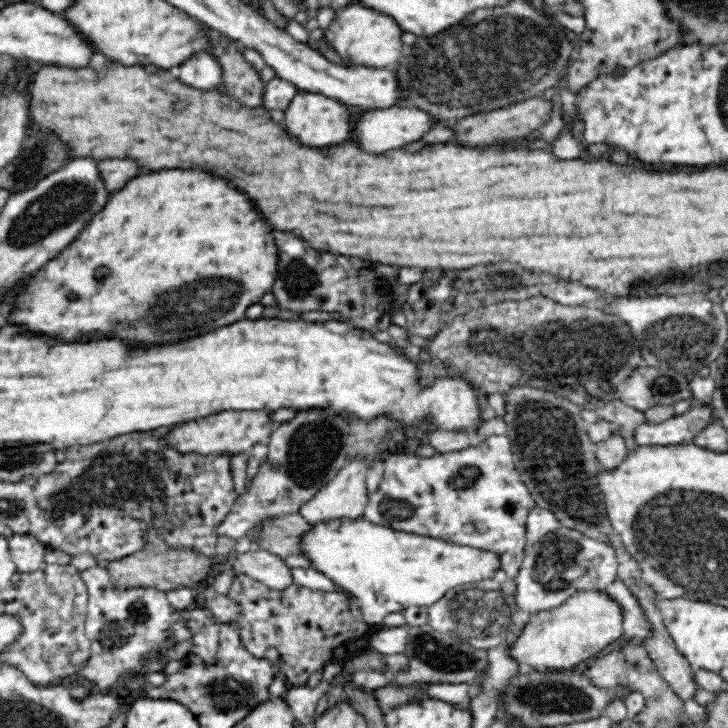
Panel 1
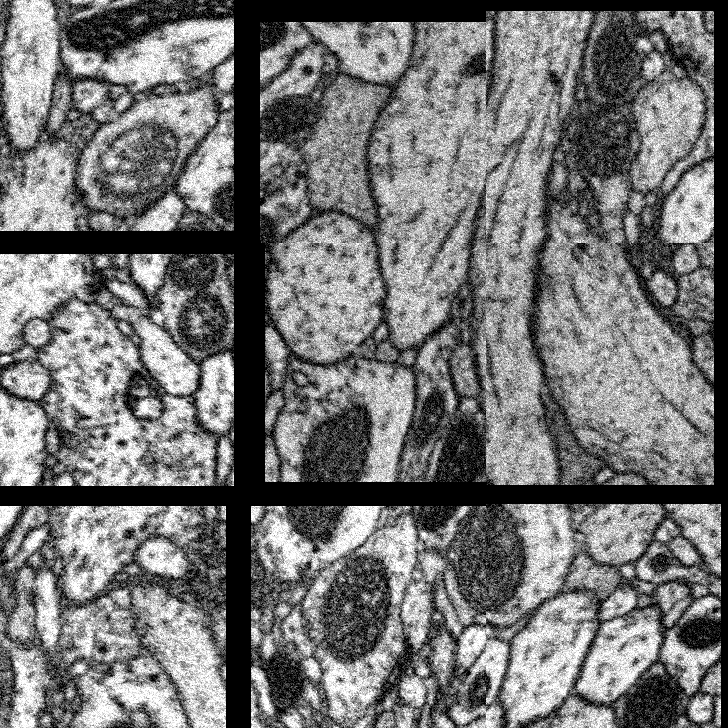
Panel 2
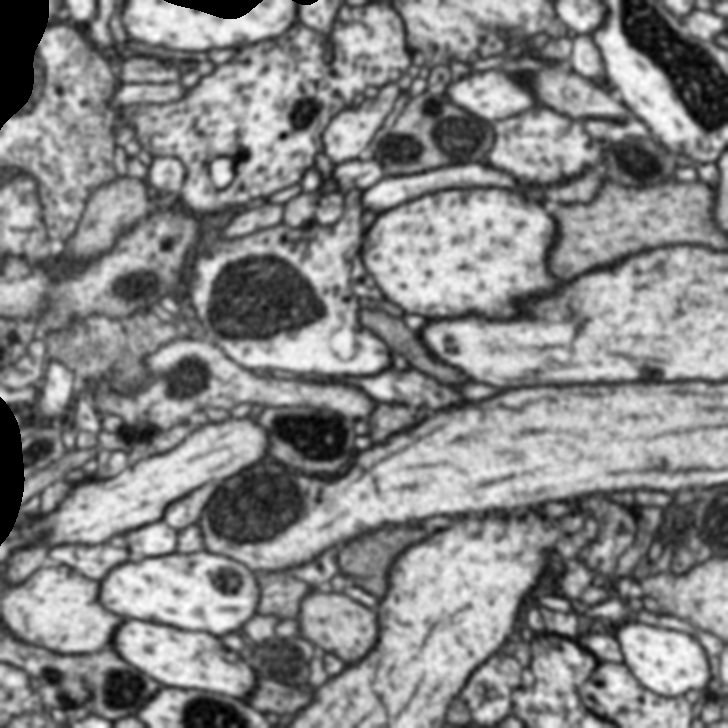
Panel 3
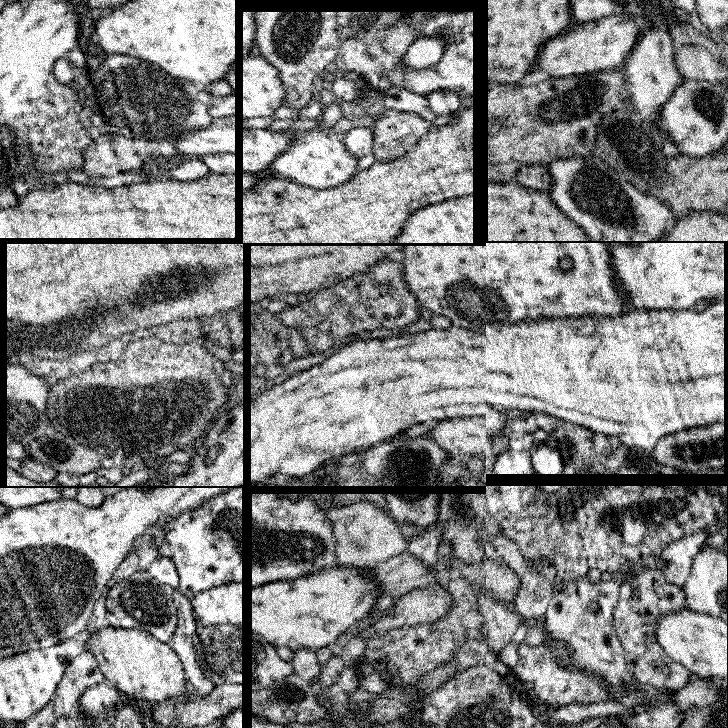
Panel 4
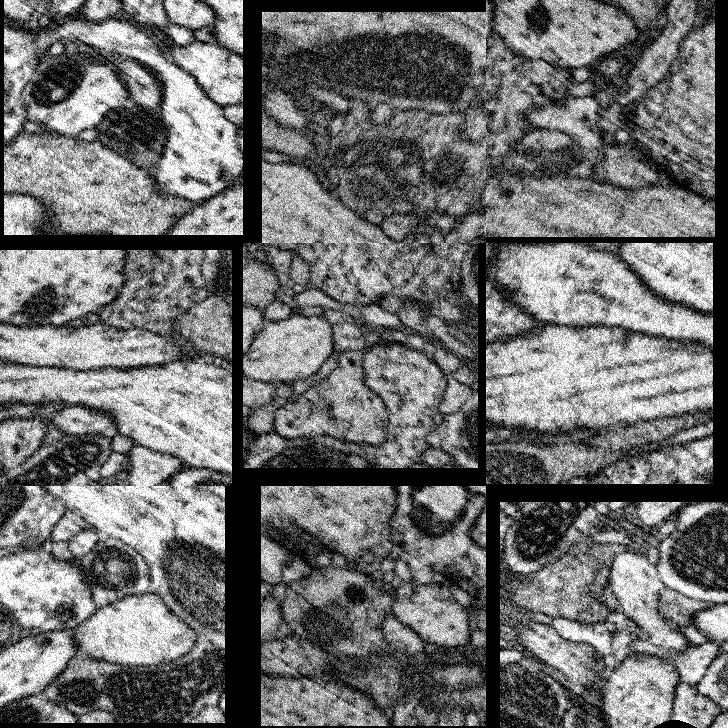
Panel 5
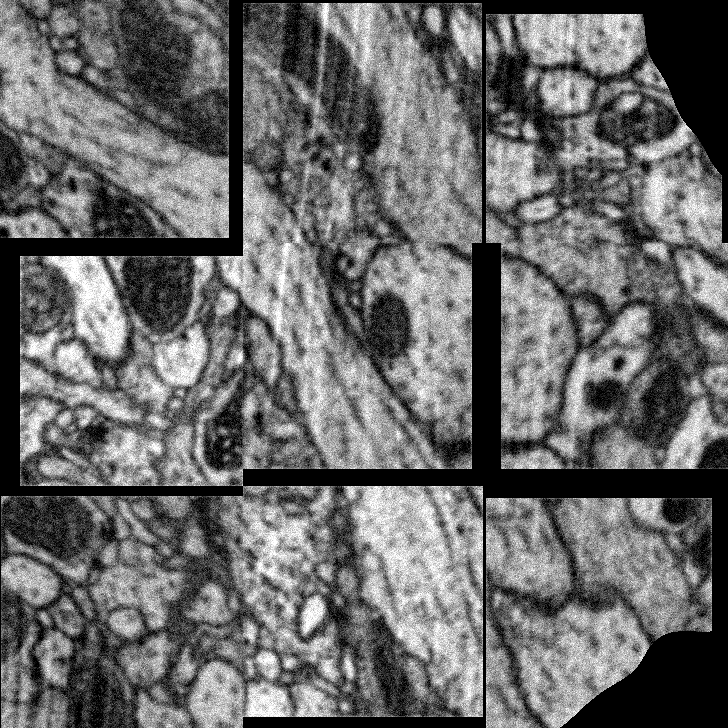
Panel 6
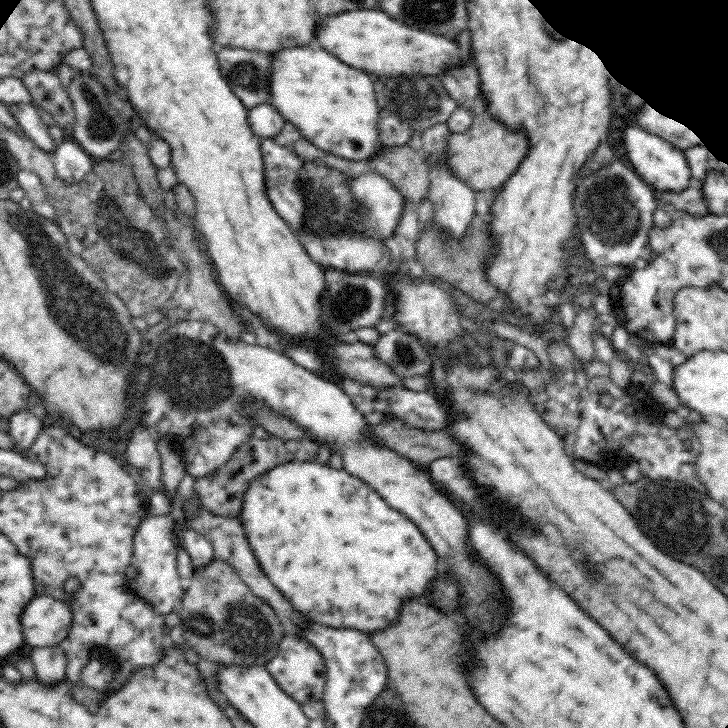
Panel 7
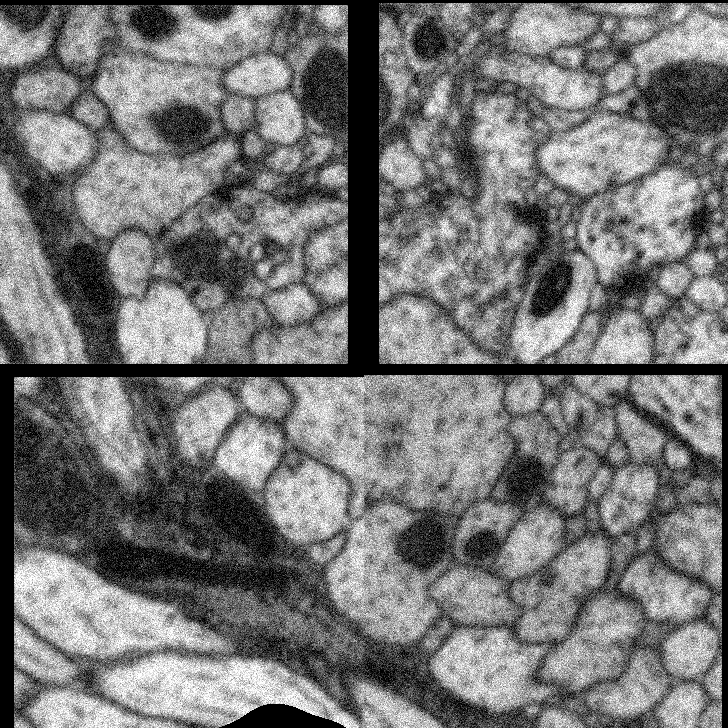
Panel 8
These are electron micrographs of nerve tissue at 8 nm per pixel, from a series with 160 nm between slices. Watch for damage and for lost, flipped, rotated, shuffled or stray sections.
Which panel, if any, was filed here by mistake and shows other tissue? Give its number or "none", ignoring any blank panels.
8

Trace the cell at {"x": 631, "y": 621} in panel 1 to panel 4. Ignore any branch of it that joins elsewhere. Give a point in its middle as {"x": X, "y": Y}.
{"x": 82, "y": 672}

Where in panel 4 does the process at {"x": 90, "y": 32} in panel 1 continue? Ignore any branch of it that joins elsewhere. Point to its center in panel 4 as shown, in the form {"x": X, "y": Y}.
{"x": 505, "y": 27}

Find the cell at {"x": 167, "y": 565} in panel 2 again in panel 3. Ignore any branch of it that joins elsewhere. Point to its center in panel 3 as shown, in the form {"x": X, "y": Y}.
{"x": 166, "y": 175}

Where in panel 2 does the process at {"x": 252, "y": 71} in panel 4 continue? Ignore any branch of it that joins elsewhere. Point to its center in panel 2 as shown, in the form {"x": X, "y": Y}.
{"x": 28, "y": 379}

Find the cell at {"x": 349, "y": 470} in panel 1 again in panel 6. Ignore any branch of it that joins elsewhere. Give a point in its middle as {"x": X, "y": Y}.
{"x": 182, "y": 361}

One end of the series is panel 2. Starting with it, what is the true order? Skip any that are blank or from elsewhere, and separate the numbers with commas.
2, 3, 7, 5, 6, 4, 1

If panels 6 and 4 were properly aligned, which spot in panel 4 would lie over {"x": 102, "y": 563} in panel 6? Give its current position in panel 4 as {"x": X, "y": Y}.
{"x": 523, "y": 686}

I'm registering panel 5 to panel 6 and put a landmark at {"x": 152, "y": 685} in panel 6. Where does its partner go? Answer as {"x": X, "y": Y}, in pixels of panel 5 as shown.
{"x": 305, "y": 415}

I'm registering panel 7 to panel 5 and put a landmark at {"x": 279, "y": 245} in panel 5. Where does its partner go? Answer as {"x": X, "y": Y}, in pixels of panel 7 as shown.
{"x": 689, "y": 488}

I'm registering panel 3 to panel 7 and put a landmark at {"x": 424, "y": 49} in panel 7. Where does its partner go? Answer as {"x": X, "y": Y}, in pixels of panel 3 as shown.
{"x": 255, "y": 697}

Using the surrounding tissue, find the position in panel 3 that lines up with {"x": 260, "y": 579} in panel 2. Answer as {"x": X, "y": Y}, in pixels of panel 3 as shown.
{"x": 160, "y": 267}

